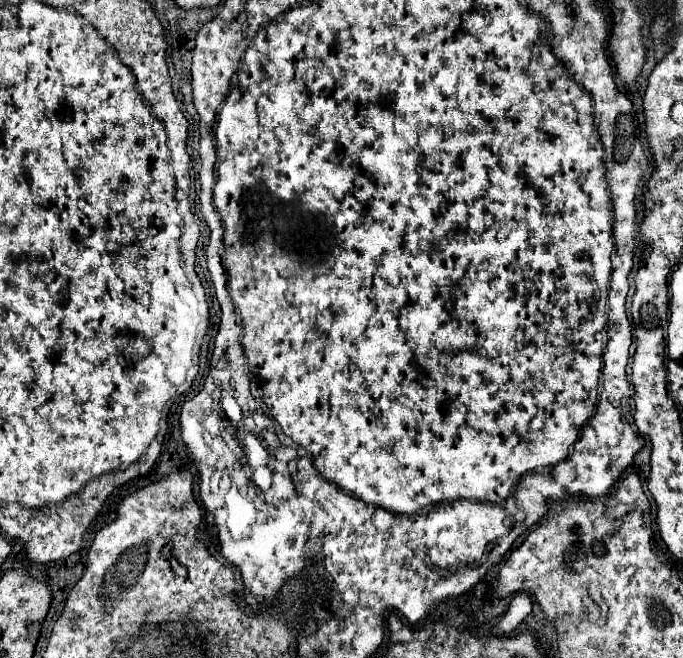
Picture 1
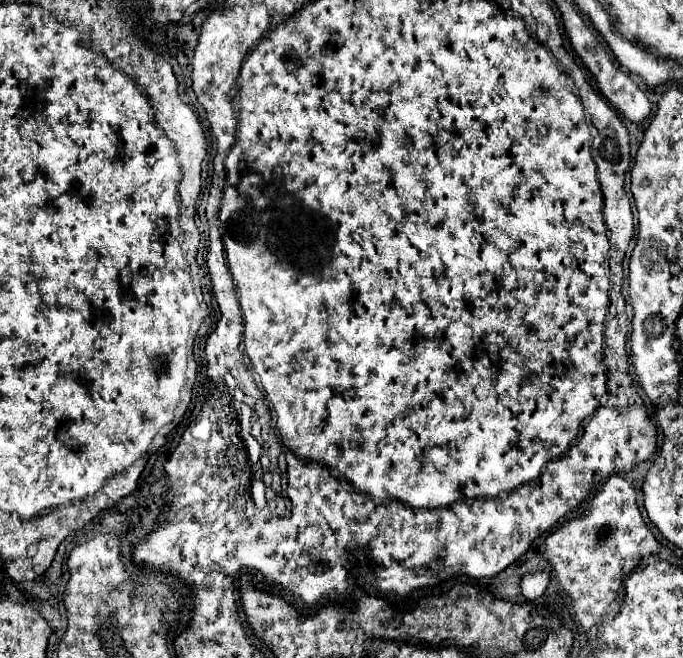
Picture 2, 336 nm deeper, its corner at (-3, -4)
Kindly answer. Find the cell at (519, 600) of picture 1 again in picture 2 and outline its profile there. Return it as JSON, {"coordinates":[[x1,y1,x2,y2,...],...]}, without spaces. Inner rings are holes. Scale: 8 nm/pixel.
{"coordinates":[[547,571,529,573,521,579,521,593,527,601,535,601,545,593,547,585,549,585,549,573]]}

